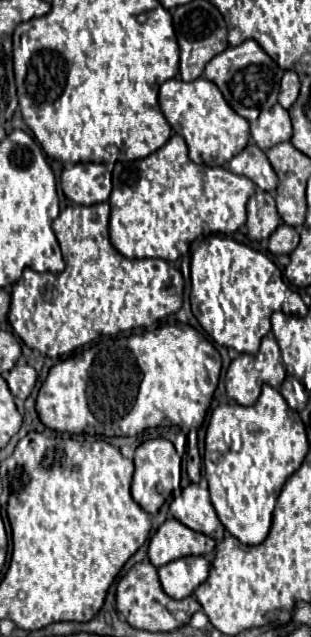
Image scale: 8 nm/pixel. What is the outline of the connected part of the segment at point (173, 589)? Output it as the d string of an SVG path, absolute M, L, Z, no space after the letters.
M181 557L159 567L163 591L173 599L185 599L207 579L209 561L205 557Z

